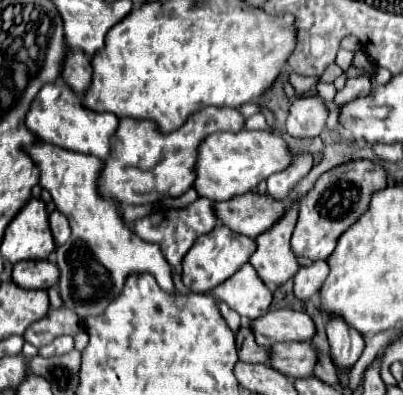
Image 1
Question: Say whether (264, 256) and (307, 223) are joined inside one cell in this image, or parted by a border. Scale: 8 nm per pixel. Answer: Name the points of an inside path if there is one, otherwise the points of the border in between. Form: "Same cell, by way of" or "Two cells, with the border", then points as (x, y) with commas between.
Two cells, with the border (299, 201), (297, 224), (295, 225), (291, 237), (291, 247), (294, 251), (294, 254), (301, 261)

